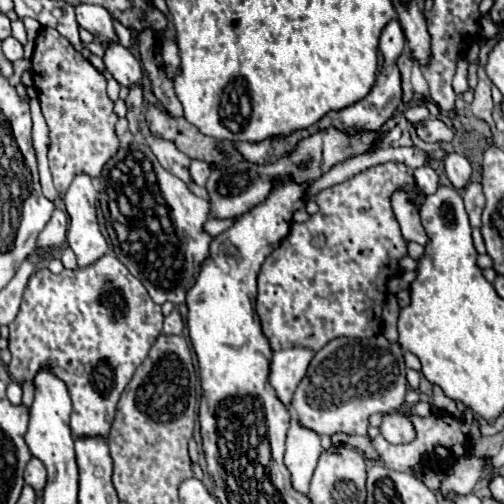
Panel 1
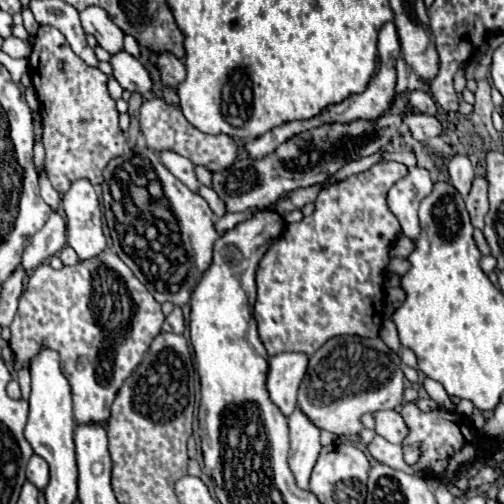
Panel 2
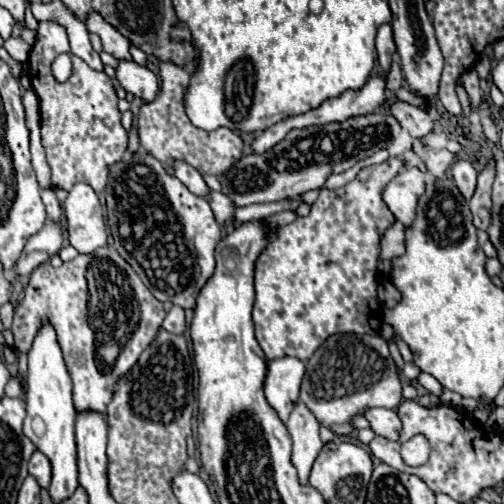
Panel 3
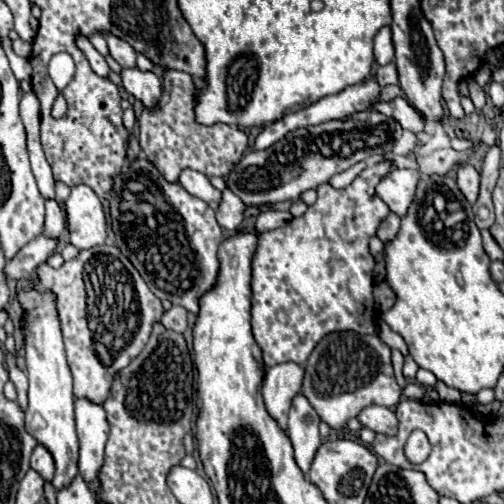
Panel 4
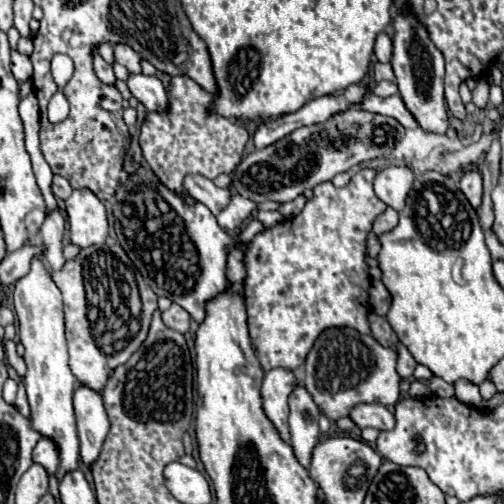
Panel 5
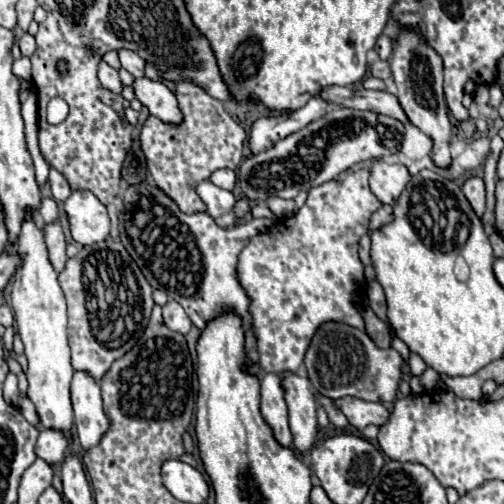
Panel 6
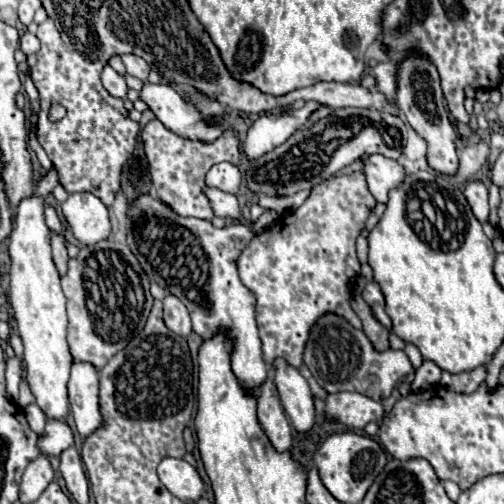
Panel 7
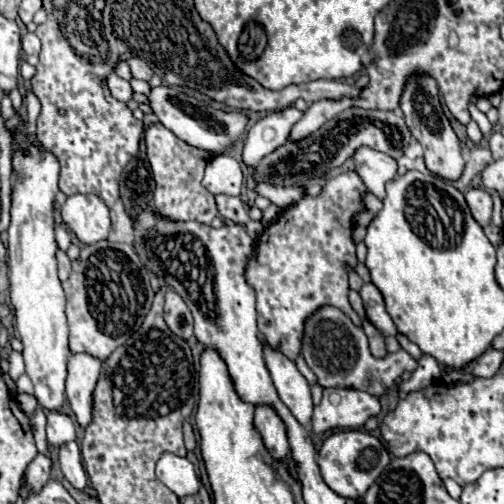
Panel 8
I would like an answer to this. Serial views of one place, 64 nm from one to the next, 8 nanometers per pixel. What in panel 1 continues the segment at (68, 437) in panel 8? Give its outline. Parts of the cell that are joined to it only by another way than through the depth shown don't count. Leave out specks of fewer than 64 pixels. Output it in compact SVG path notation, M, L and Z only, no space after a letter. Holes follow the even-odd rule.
M32 458L32 460L28 462L28 466L26 466L26 470L24 470L24 482L26 482L28 486L32 486L36 492L40 492L40 490L44 488L44 484L46 484L46 470L44 470L44 466L40 464L40 460Z

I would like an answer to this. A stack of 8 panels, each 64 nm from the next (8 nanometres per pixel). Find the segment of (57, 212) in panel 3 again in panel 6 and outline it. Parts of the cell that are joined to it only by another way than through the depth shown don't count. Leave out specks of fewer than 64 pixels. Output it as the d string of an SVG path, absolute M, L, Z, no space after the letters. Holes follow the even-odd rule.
M56 220L56 222L44 224L42 230L44 230L44 242L46 242L46 248L48 248L50 264L54 266L56 272L60 272L66 264L66 238L64 238L62 226Z

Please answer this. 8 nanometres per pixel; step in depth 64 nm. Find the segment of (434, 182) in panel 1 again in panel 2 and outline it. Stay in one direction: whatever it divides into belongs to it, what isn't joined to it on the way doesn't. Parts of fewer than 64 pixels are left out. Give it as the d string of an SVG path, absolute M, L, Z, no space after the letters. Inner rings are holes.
M410 168L408 176L398 180L388 192L388 206L398 218L404 236L416 240L420 236L418 206L432 192L434 182L426 168Z

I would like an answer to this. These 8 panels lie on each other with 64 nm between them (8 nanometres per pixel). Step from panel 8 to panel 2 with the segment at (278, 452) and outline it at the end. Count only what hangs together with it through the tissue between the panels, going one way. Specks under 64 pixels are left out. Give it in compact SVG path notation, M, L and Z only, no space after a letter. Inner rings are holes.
M282 352L272 356L270 360L270 372L268 372L268 392L272 402L278 404L278 408L290 416L296 408L296 392L298 386L306 374L308 366L308 354L304 352Z

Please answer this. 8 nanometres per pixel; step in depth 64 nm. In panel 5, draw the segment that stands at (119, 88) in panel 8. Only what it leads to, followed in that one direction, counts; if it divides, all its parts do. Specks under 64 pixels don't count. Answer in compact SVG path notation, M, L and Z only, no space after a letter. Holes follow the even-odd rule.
M96 50L92 52L92 58L94 58L94 72L96 72L96 76L98 76L104 84L114 84L116 76L114 76L114 72L112 72L112 66L110 66L108 62L104 62L104 58L102 58Z

